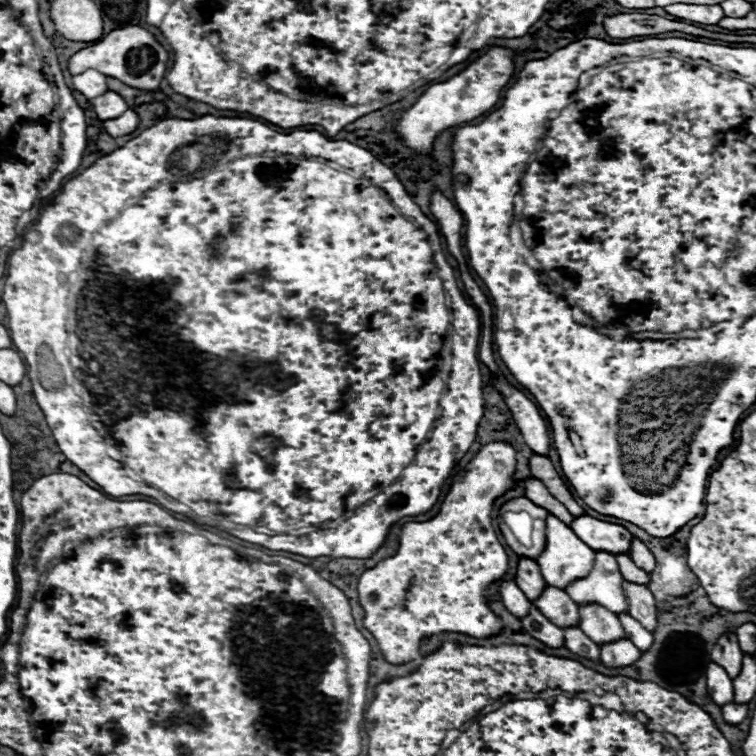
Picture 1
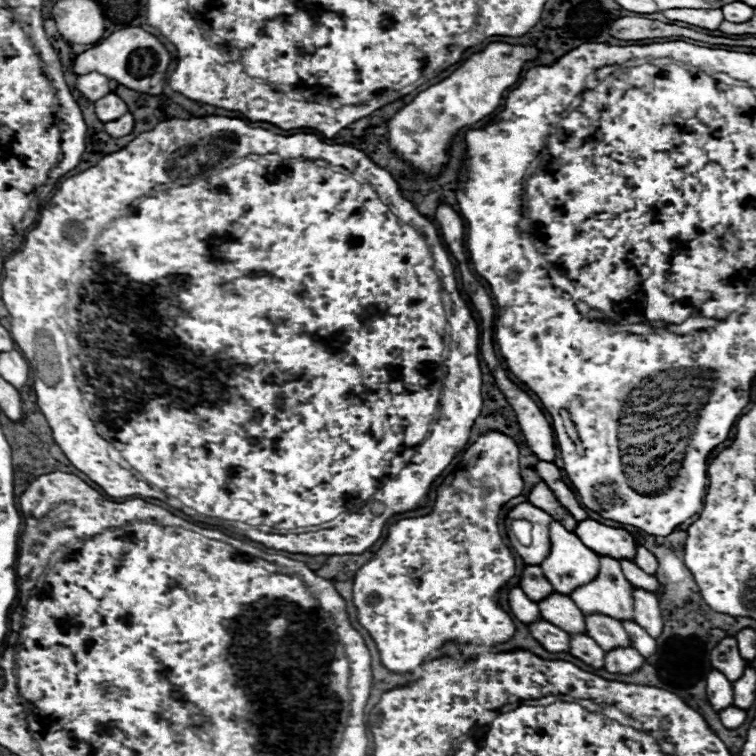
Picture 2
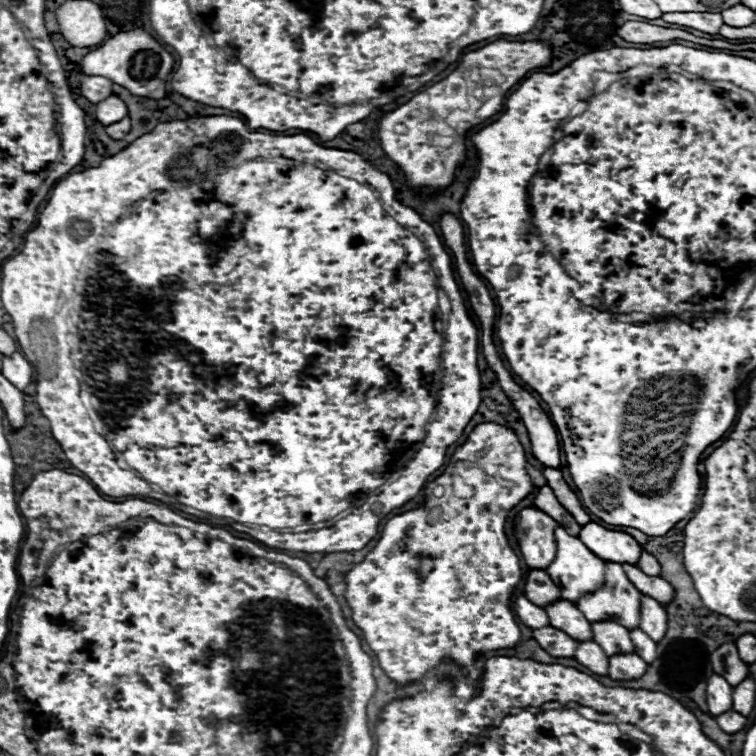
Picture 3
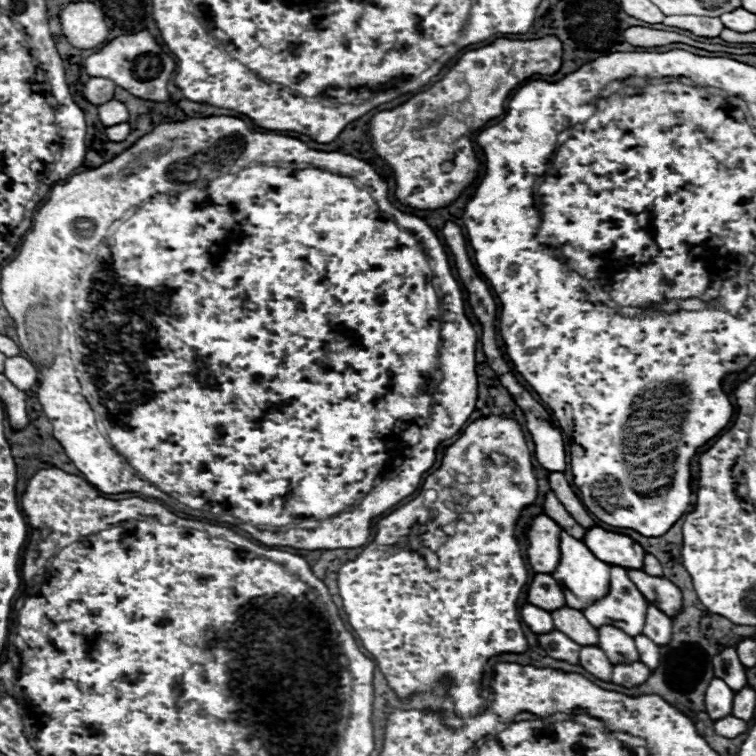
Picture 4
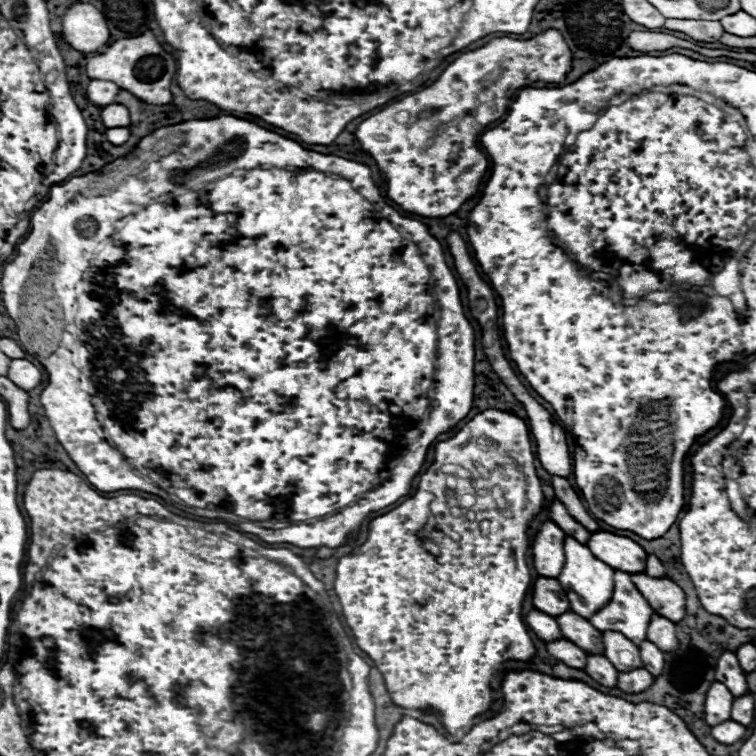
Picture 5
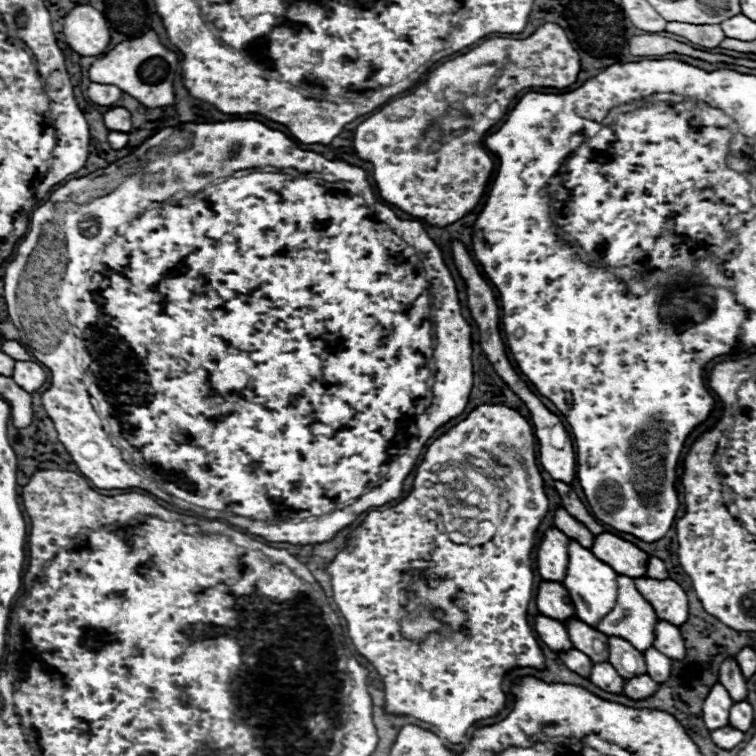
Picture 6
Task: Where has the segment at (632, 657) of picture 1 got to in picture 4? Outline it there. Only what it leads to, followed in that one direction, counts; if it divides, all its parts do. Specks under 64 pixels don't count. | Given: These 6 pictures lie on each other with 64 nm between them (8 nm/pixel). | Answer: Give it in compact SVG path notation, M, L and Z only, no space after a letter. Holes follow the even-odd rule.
M634 662L634 664L618 664L614 666L612 672L612 682L624 688L634 688L644 684L644 680L648 680L650 676L650 668L644 666L642 662Z

